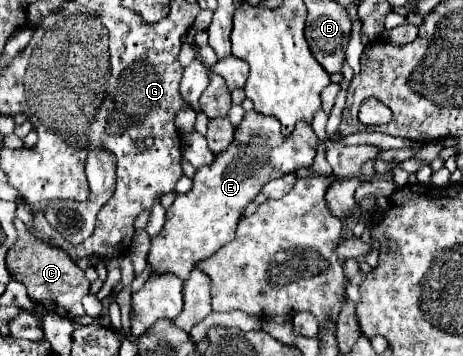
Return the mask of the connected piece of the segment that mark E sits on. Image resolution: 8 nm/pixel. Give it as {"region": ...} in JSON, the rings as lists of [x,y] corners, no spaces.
{"region":[[[246,112],[244,120],[236,128],[234,142],[228,150],[220,152],[210,166],[196,170],[194,186],[186,194],[176,194],[174,204],[166,210],[166,224],[158,236],[152,238],[148,252],[148,266],[152,274],[172,272],[186,280],[192,268],[218,252],[224,244],[234,238],[236,224],[262,184],[272,178],[280,178],[298,168],[308,168],[314,162],[318,148],[316,134],[310,124],[298,122],[298,128],[288,138],[280,134],[280,122],[272,116],[258,112]]]}

